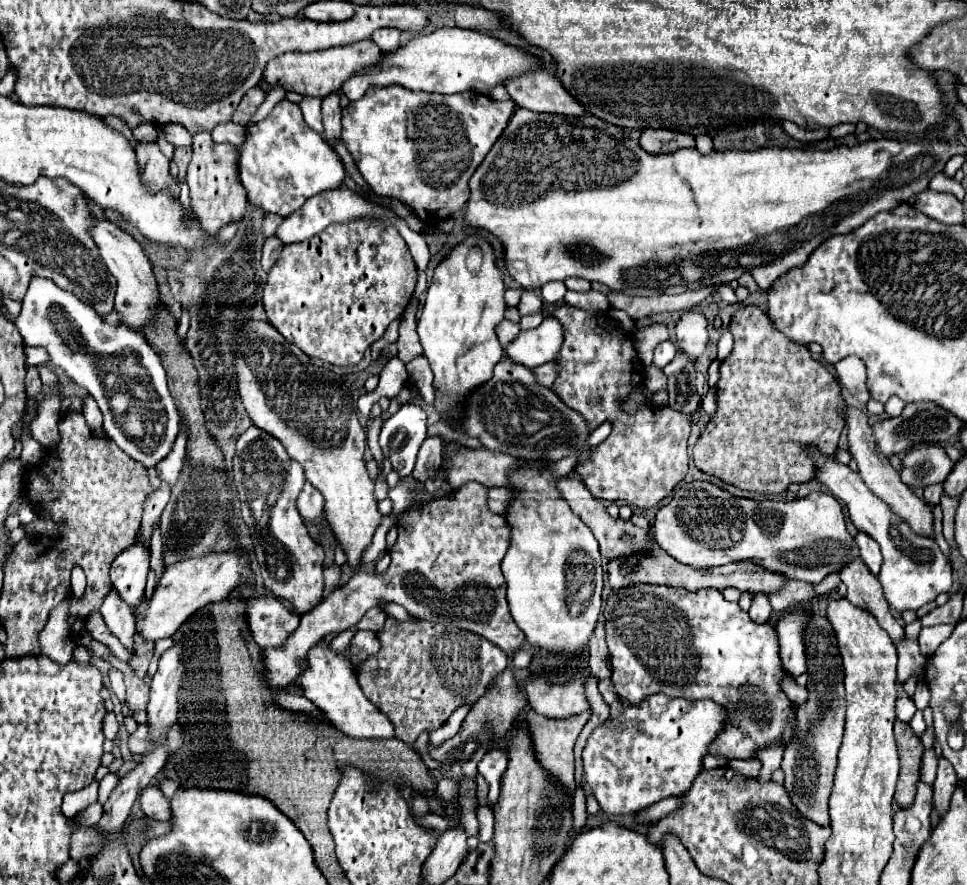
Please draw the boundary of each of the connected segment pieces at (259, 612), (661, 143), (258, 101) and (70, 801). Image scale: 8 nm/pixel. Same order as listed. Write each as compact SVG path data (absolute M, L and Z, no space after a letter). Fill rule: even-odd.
M264 595L248 601L248 625L260 647L278 647L298 629L298 613L288 611L276 597Z
M644 129L640 135L640 147L646 153L674 153L678 149L688 149L694 147L696 141L692 135L680 133L680 131L670 131L670 129Z
M252 87L252 89L242 97L242 101L240 101L240 105L238 105L238 109L236 109L232 121L234 121L234 123L240 123L240 125L246 125L246 123L252 119L252 115L256 113L256 109L262 105L264 99L266 99L264 89L262 89L262 87Z
M92 781L88 787L76 793L66 793L64 803L62 803L62 813L66 817L74 817L80 811L84 811L88 805L98 801L98 781Z

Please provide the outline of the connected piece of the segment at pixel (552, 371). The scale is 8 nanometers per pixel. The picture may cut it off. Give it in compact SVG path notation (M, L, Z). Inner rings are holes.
M548 361L544 365L540 365L536 371L536 379L540 381L540 385L546 385L546 387L552 387L554 381L556 381L556 373L558 373L558 365L556 361Z

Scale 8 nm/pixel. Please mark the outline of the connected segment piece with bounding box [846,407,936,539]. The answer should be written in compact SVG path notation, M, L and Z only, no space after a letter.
M846 407L846 425L848 425L850 453L854 455L854 459L858 463L858 473L862 475L864 483L868 485L868 489L876 497L880 497L900 519L904 519L904 523L910 525L916 535L936 539L936 533L934 533L934 505L930 505L924 499L916 497L912 493L912 489L908 489L908 485L904 485L900 481L900 475L894 471L894 467L890 465L890 461L876 447L874 437L872 437L872 431L870 431L870 425L868 425L868 417L860 409Z

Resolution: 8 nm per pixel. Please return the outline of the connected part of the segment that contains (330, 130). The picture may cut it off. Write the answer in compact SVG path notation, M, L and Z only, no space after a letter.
M340 91L336 93L328 93L328 97L324 97L322 103L322 121L324 121L324 137L332 143L336 137L340 137L342 131L342 107L340 107Z

